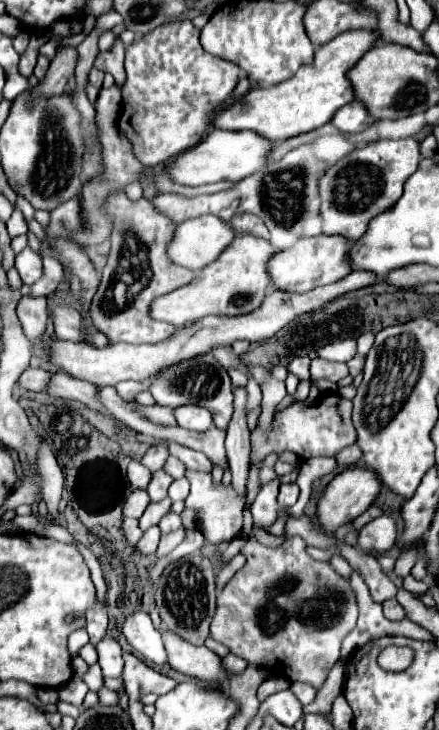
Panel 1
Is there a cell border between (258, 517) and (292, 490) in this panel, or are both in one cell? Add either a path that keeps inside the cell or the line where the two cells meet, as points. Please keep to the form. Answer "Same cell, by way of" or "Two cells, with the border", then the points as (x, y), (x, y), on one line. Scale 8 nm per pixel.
Two cells, with the border (281, 509), (279, 507), (279, 504), (277, 503), (277, 497), (279, 494), (280, 486), (282, 484)

